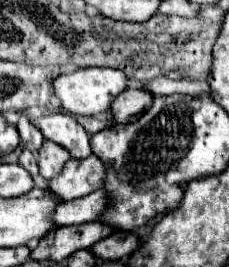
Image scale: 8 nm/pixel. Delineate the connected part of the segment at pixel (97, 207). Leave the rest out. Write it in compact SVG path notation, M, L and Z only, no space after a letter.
M96 190L94 194L62 202L56 206L52 222L56 226L70 226L70 224L82 224L82 222L92 222L100 216L100 210L108 204L108 194L104 190Z

